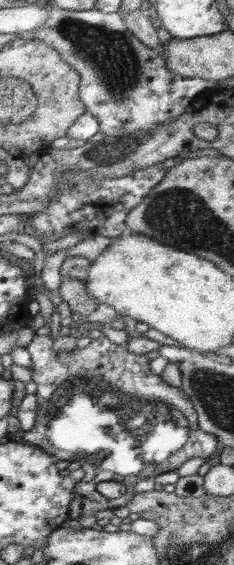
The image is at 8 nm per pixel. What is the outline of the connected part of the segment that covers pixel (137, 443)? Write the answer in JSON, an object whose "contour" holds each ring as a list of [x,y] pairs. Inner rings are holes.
{"contour":[[[36,335],[26,347],[33,357],[30,371],[37,384],[34,395],[38,406],[34,426],[22,435],[21,440],[33,446],[43,446],[43,450],[49,450],[51,454],[55,451],[105,453],[101,461],[108,470],[83,463],[85,479],[79,481],[75,488],[77,498],[71,502],[71,520],[125,506],[136,495],[134,485],[139,480],[175,472],[187,459],[207,458],[217,449],[217,438],[201,431],[201,428],[187,435],[189,421],[197,419],[191,400],[181,388],[166,384],[160,375],[151,372],[150,360],[145,355],[131,353],[107,336],[92,339],[88,346],[73,351],[56,351],[53,342],[51,335]],[[89,423],[97,425],[97,429],[103,429],[107,435],[113,431],[111,437],[117,439],[91,439]],[[83,441],[89,445],[83,445]],[[105,481],[121,482],[126,487],[124,495],[119,499],[101,495],[97,485]]]}

